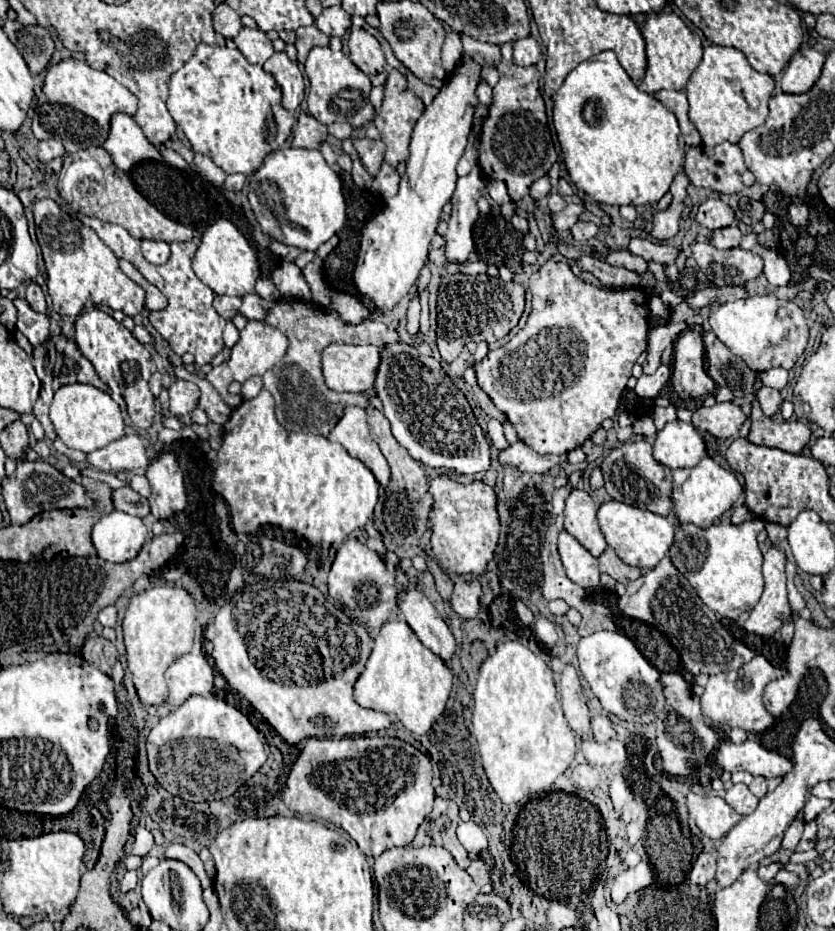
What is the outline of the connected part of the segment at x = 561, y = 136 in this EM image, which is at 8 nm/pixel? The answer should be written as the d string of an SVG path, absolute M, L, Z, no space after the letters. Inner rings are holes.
M613 51L579 63L553 97L553 125L571 181L603 205L657 203L683 167L675 115L635 87Z

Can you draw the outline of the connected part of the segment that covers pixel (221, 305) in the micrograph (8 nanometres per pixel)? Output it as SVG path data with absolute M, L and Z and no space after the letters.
M215 295L213 307L223 319L233 319L235 311L241 307L241 297L229 297L229 295Z

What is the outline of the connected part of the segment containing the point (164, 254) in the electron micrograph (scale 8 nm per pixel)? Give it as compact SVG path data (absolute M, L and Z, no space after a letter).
M147 239L141 243L141 253L153 265L167 263L167 259L171 255L169 253L169 243L165 243L165 241L147 241Z

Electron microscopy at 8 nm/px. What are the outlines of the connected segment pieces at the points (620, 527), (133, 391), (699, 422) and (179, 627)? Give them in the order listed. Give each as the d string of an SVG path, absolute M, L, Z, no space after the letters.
M607 501L597 511L599 527L607 539L607 545L615 549L615 553L621 557L623 563L639 567L639 569L653 569L669 551L673 545L675 527L667 517L655 515L651 511L641 511L637 507L619 503L619 501Z
M91 309L77 317L75 343L77 343L77 349L83 353L83 357L87 357L93 363L103 383L109 385L109 371L113 373L113 379L117 381L121 395L127 403L127 413L133 425L139 429L149 429L155 415L155 397L149 391L149 377L157 367L147 347L141 345L131 331L127 331L121 323L117 323L111 315L107 315L101 309Z
M715 403L713 407L699 407L693 413L691 425L697 431L707 431L717 439L729 439L739 433L739 427L743 425L747 417L743 415L741 407L733 403Z
M153 587L131 597L123 617L123 635L125 635L125 649L127 649L127 667L133 673L133 683L141 703L159 705L167 699L167 685L163 673L175 659L191 651L193 625L195 625L195 603L183 587Z

